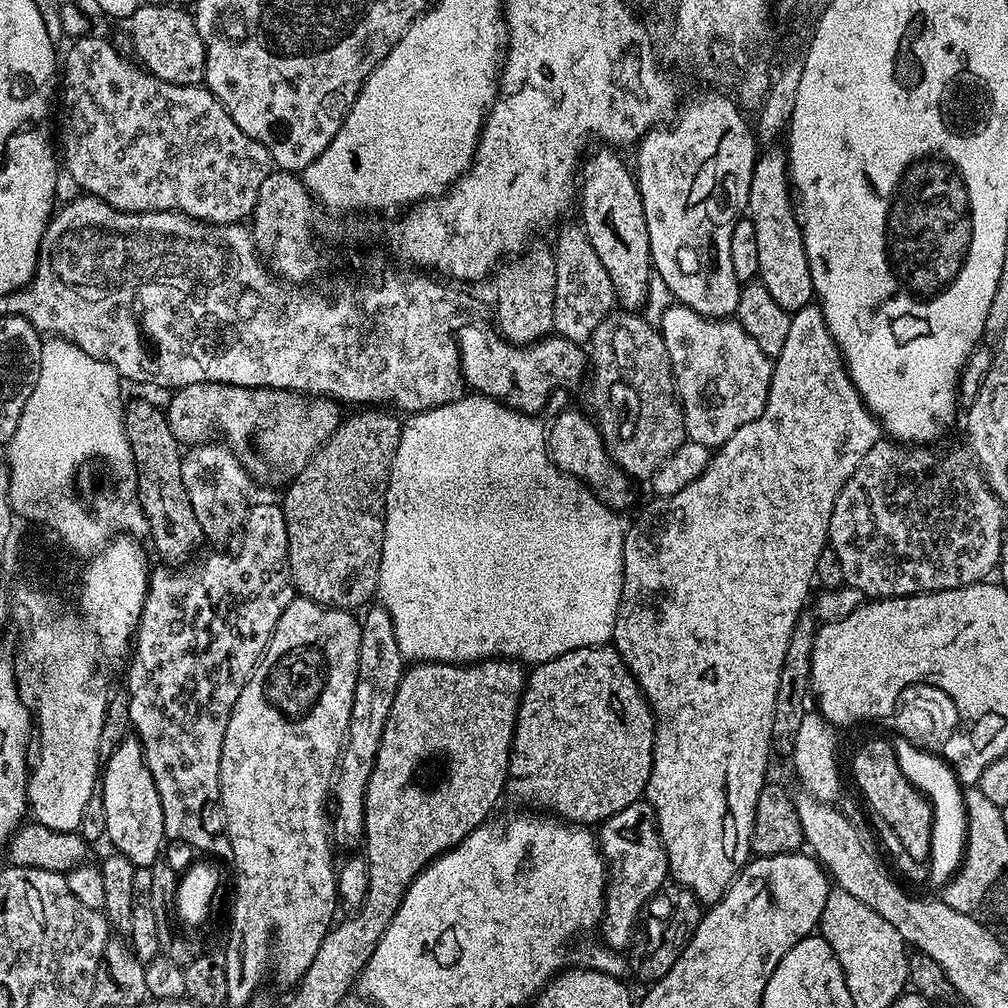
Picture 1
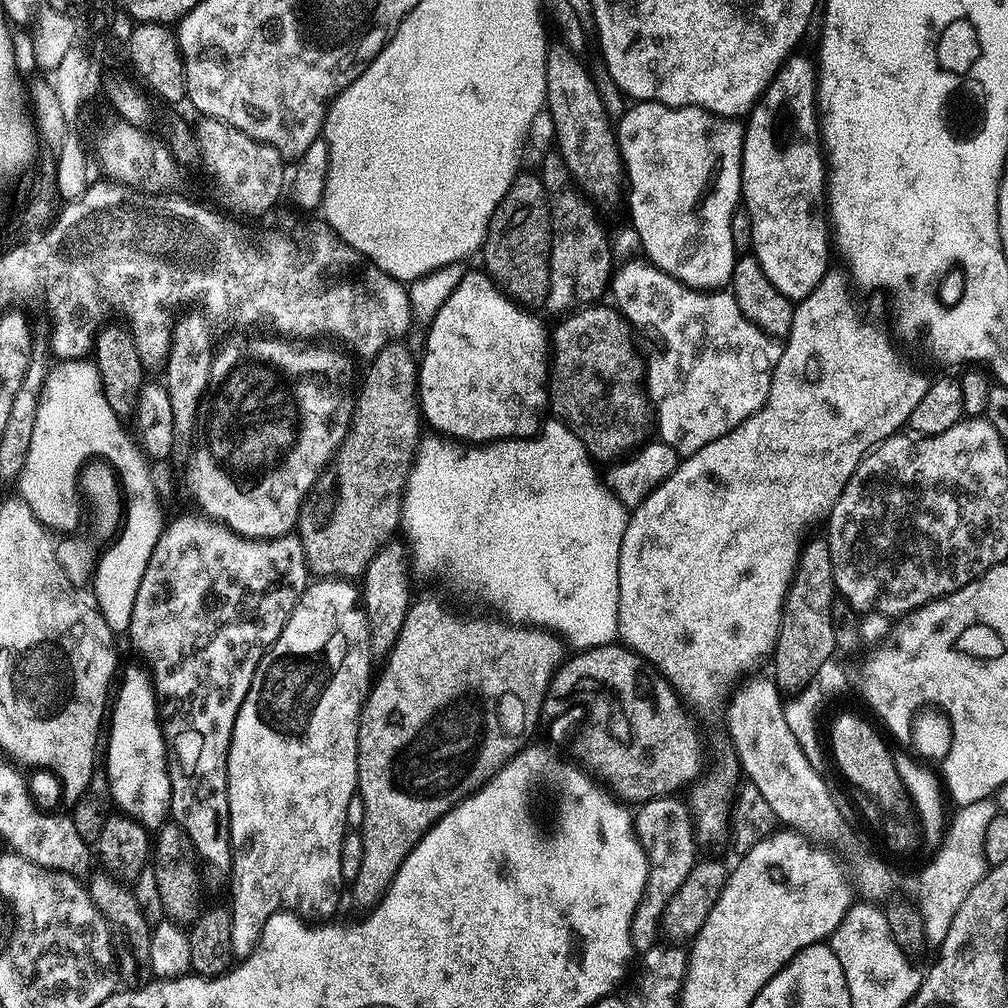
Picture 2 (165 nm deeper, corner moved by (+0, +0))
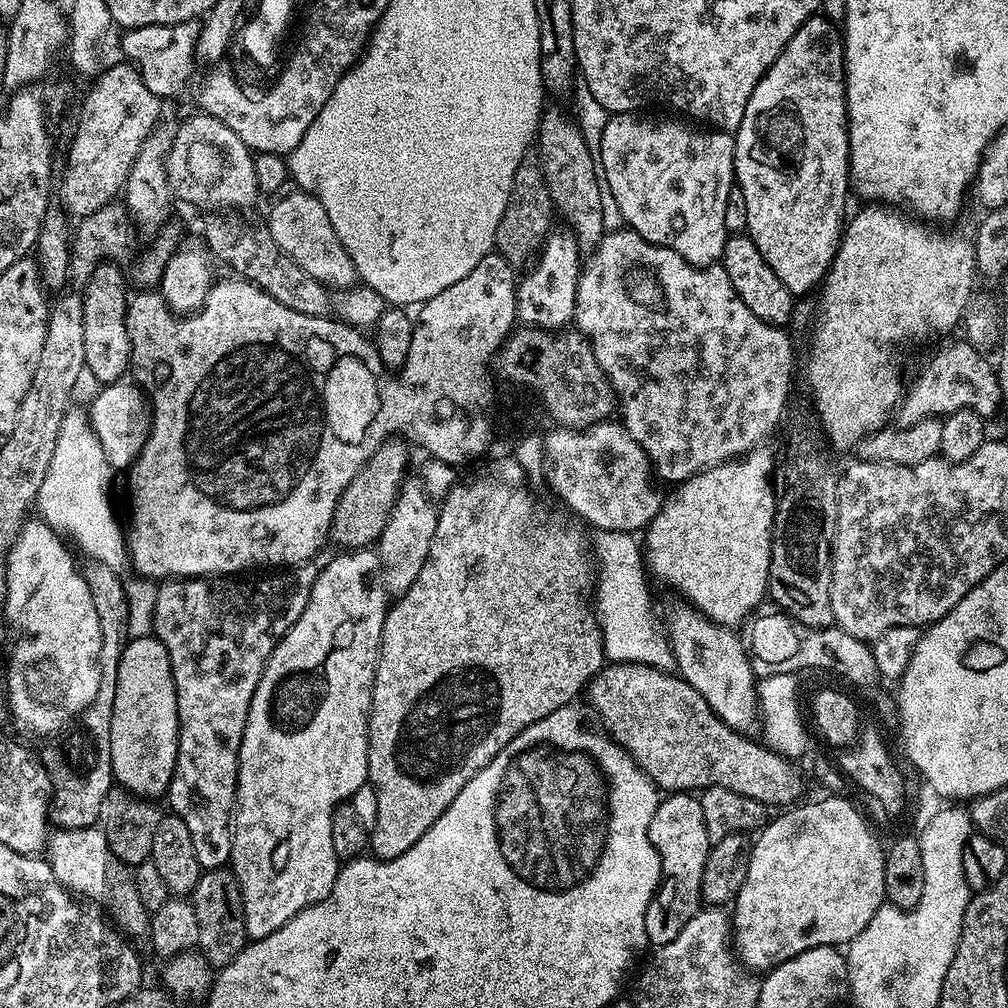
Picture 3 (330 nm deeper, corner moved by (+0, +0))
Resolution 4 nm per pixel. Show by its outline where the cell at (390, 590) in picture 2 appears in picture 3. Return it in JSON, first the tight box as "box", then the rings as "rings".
{"box":[374,479,437,597],"rings":[[[405,479],[394,502],[394,510],[390,510],[386,526],[374,545],[376,557],[380,560],[384,589],[389,597],[404,596],[406,590],[414,586],[414,578],[418,578],[418,570],[422,570],[422,565],[426,563],[426,554],[430,554],[437,515],[437,501],[428,495],[423,483],[419,479]]]}

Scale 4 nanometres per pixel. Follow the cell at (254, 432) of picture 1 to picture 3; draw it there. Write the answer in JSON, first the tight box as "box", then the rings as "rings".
{"box":[87,379,149,469],"rings":[[[127,379],[117,380],[115,384],[105,384],[99,391],[93,398],[92,405],[87,405],[88,421],[92,423],[94,434],[113,469],[127,469],[138,459],[148,440],[149,401],[136,384]]]}

